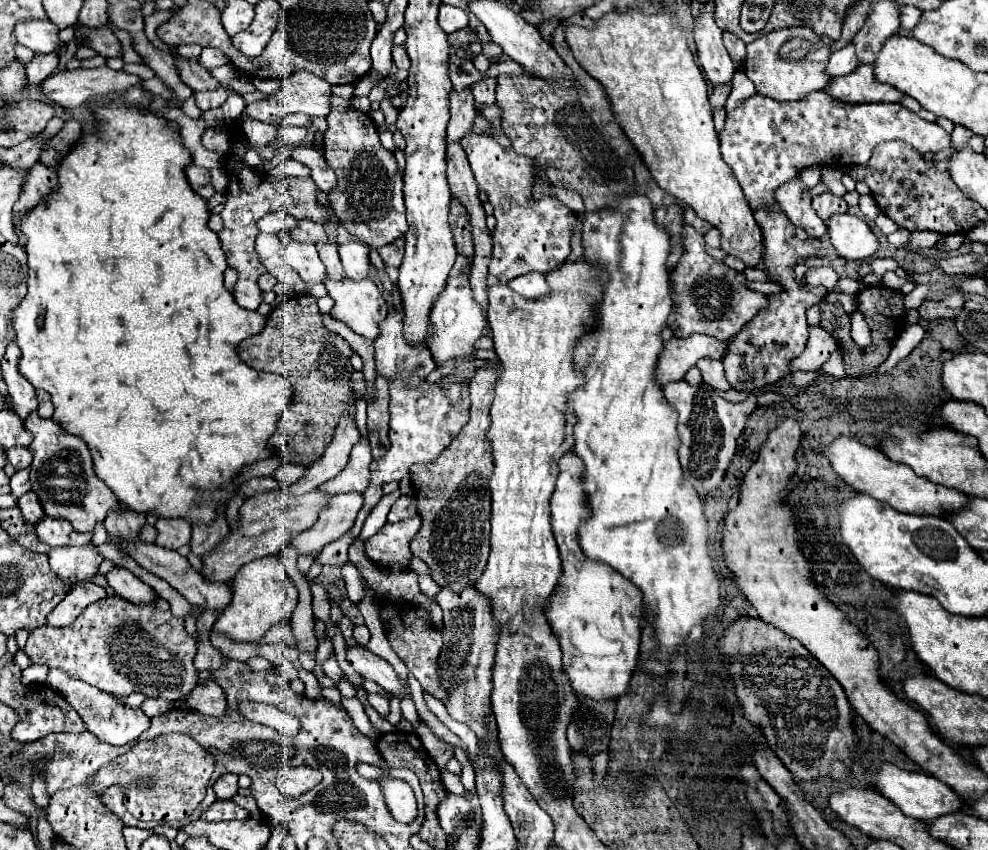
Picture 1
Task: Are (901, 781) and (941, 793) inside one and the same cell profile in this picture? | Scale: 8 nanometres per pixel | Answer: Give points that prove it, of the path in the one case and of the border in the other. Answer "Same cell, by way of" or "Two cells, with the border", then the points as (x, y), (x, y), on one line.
Same cell, by way of (917, 790)

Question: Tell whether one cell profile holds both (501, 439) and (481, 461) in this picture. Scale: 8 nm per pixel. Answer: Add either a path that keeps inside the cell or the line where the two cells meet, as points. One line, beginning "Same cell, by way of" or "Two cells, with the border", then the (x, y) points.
Two cells, with the border (491, 500), (489, 481), (491, 473), (494, 473), (494, 459), (491, 453), (490, 439), (487, 439), (487, 433), (491, 426), (490, 410), (494, 401)

